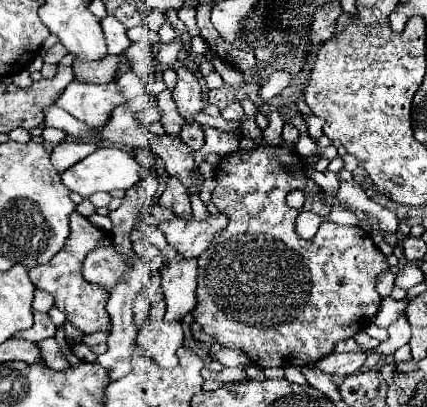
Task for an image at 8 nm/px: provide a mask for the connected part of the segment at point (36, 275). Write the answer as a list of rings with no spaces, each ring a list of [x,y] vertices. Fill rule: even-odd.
[[[73,212],[69,216],[69,228],[71,228],[71,234],[69,238],[65,240],[65,246],[61,248],[61,252],[57,252],[49,262],[45,264],[39,264],[35,268],[29,270],[29,276],[31,276],[31,282],[37,286],[37,288],[43,288],[47,290],[53,298],[55,298],[55,306],[65,312],[65,316],[73,322],[75,328],[79,328],[81,332],[85,334],[91,334],[91,332],[99,332],[99,330],[109,330],[111,328],[111,320],[109,320],[109,314],[105,310],[105,302],[109,298],[109,294],[105,294],[99,286],[91,286],[83,280],[81,276],[81,262],[85,260],[85,254],[95,250],[97,246],[107,246],[113,242],[111,234],[105,232],[105,230],[99,230],[95,226],[91,226],[87,222],[87,218],[79,216],[77,212]]]

